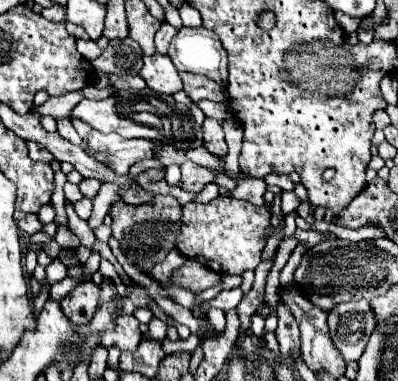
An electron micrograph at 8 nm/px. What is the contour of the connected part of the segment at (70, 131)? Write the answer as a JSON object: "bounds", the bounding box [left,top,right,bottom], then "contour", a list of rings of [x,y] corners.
{"bounds":[57,119,92,156],"contour":[[[70,119],[58,120],[57,131],[62,137],[66,138],[74,145],[80,146],[89,156],[92,156],[87,149],[87,142],[78,136],[78,133],[73,127]]]}

